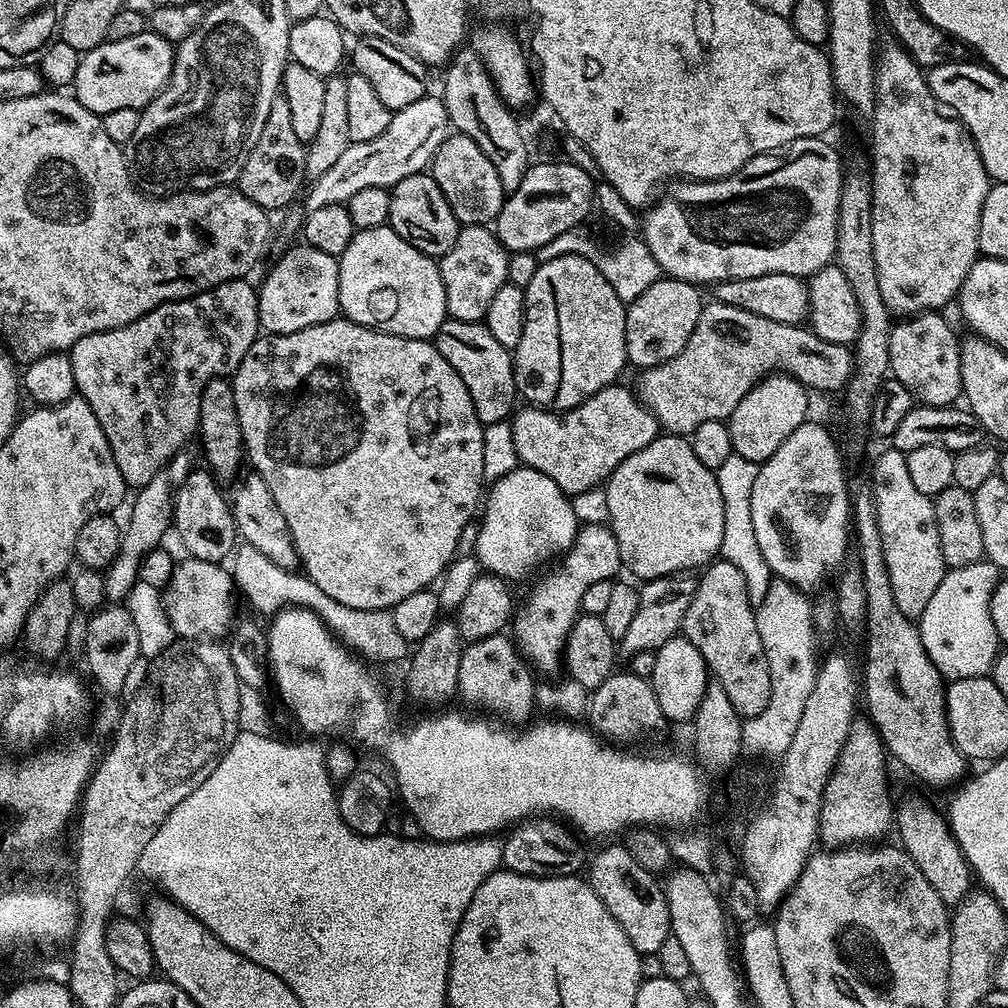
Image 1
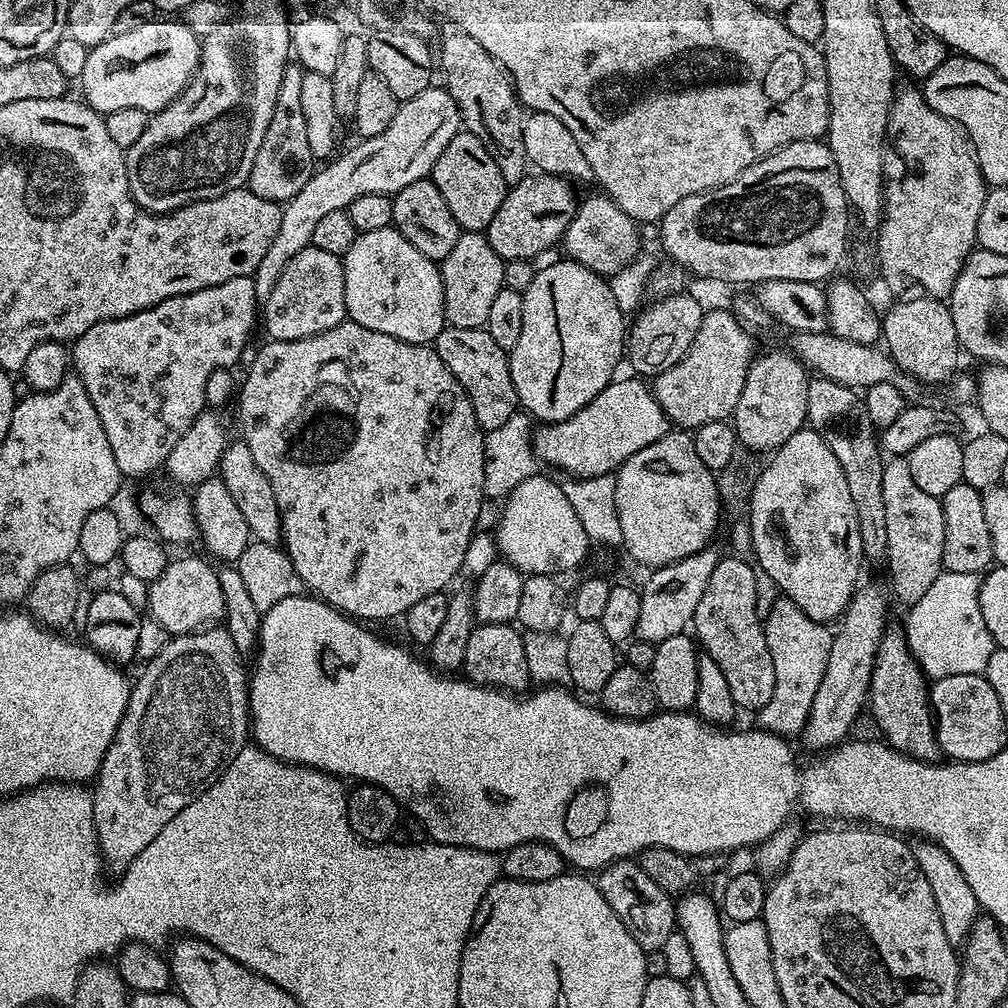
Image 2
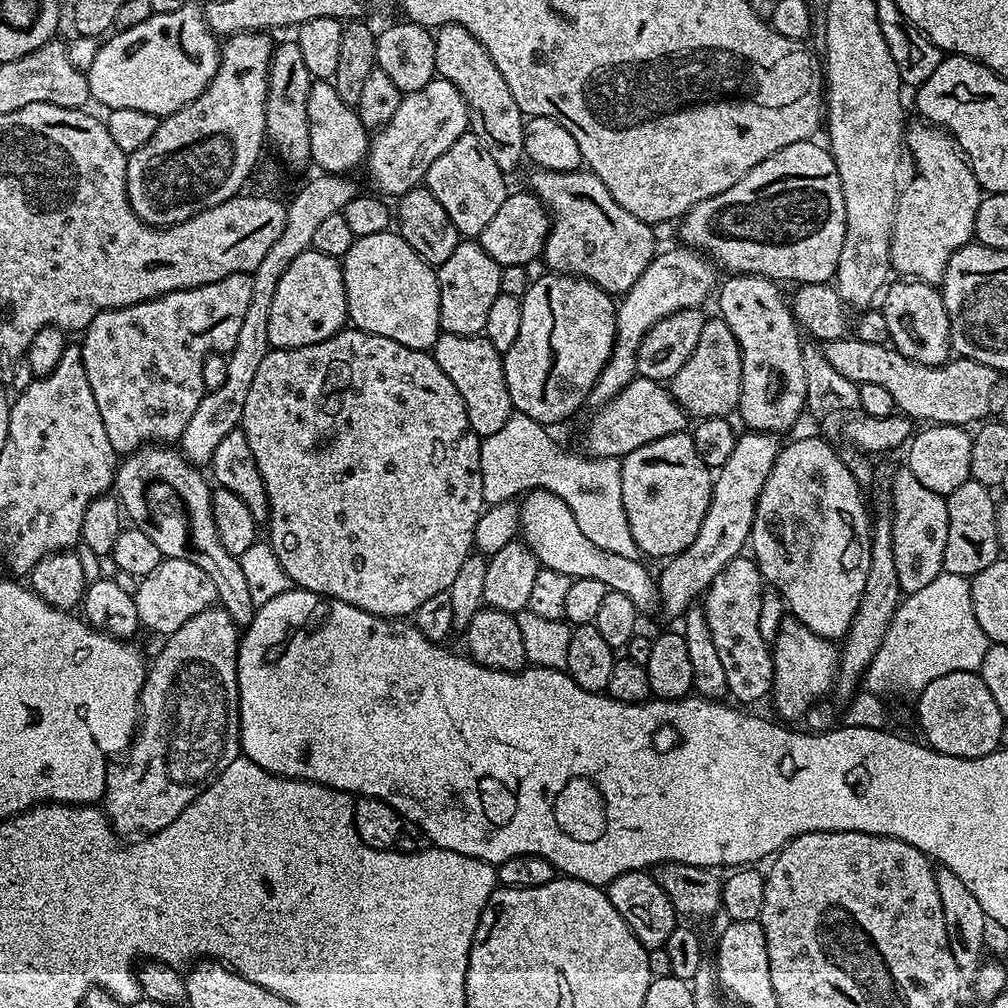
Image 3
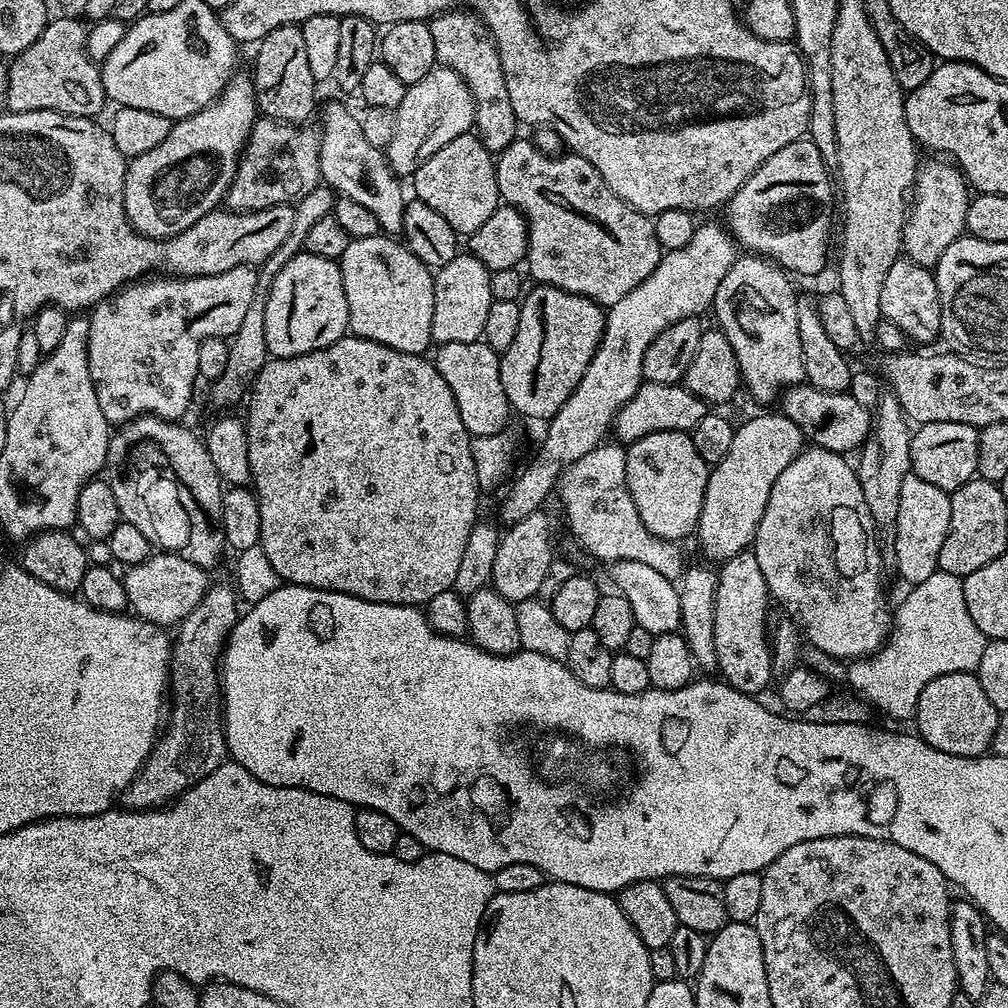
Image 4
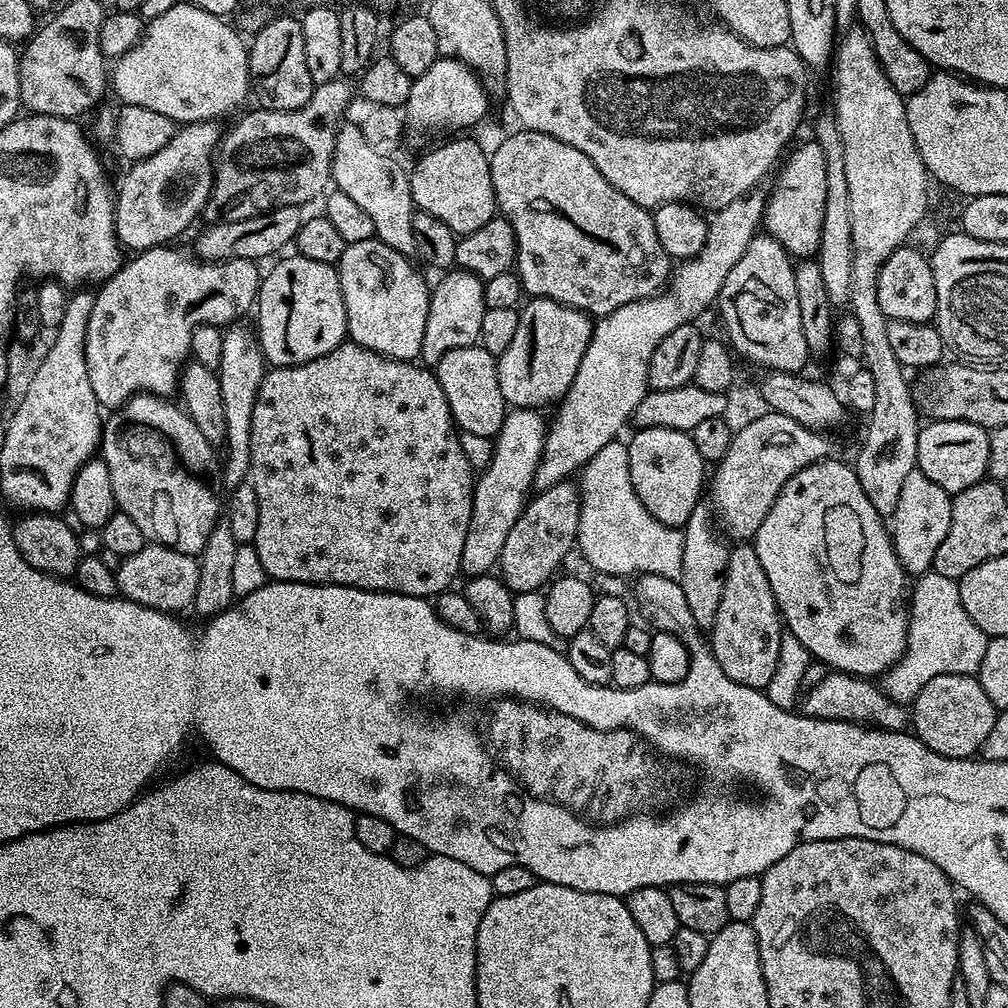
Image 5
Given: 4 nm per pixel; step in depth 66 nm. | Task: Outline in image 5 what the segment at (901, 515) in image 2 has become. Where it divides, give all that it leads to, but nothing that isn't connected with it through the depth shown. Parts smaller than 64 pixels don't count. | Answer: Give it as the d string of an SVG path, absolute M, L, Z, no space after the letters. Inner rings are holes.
M917 470L907 476L906 482L902 482L902 495L898 497L898 506L890 517L890 535L905 573L923 574L931 569L934 554L938 554L938 546L942 546L946 530L950 530L951 509L950 493L935 482L930 482L926 474Z

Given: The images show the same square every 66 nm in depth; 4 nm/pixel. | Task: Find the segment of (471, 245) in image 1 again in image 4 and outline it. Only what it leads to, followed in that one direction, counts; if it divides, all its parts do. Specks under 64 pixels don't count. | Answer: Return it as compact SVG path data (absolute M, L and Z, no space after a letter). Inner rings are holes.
M457 254L446 266L434 272L434 322L432 344L446 342L474 342L484 335L486 317L492 305L490 278L486 265L471 254Z

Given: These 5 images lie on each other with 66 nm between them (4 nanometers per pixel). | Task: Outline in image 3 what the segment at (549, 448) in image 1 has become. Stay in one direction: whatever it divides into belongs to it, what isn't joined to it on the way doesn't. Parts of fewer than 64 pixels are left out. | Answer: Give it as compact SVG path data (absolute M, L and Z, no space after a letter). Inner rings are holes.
M637 375L616 396L599 405L595 412L596 417L589 422L588 433L584 436L584 444L588 447L585 449L587 455L590 456L615 456L623 458L658 438L669 436L675 432L685 431L690 424L688 413L682 410L682 406L678 406L678 402L672 397L671 391L661 381L651 380L642 375Z

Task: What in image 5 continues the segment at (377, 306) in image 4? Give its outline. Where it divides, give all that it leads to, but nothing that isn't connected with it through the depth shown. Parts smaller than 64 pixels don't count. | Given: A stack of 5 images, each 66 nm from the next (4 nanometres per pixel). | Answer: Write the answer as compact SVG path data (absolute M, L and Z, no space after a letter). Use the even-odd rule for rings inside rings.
M375 238L344 245L338 271L348 319L347 339L351 343L360 344L363 348L389 356L392 360L412 362L419 357L422 350L422 334L426 334L430 284L424 281L423 274L412 263L409 257L403 256L398 250L390 250L390 246Z

